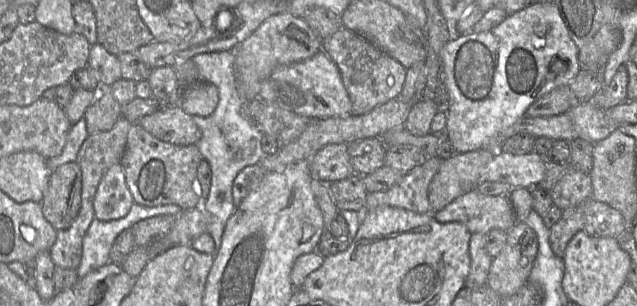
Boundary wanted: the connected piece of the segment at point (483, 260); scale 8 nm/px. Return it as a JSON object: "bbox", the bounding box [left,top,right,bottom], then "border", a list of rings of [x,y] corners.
{"bbox":[465,234,493,290],"border":[[[471,234],[469,254],[470,271],[465,280],[465,287],[476,290],[487,284],[487,276],[493,260],[486,251],[485,234]]]}

